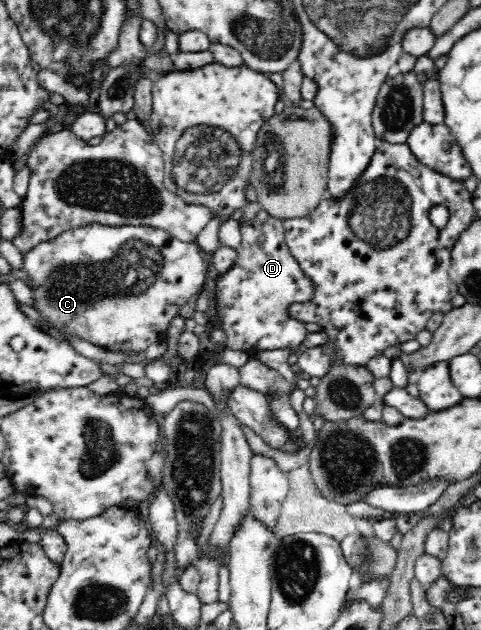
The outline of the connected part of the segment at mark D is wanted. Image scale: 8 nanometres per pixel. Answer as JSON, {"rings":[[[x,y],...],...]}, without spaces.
{"rings":[[[261,209],[248,224],[240,224],[243,241],[237,251],[237,262],[216,280],[217,319],[214,324],[224,330],[226,346],[243,350],[249,357],[259,350],[295,348],[308,334],[305,322],[291,317],[289,306],[313,296],[313,283],[303,274],[285,243],[282,220]]]}

